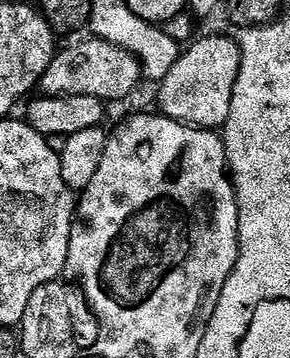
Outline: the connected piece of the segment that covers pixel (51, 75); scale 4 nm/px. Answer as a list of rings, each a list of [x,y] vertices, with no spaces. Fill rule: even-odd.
[[[88,37],[88,42],[79,42],[68,50],[60,49],[49,64],[41,83],[41,90],[48,98],[69,96],[93,96],[111,104],[118,98],[127,98],[141,82],[141,67],[135,55],[114,46],[105,39]]]

